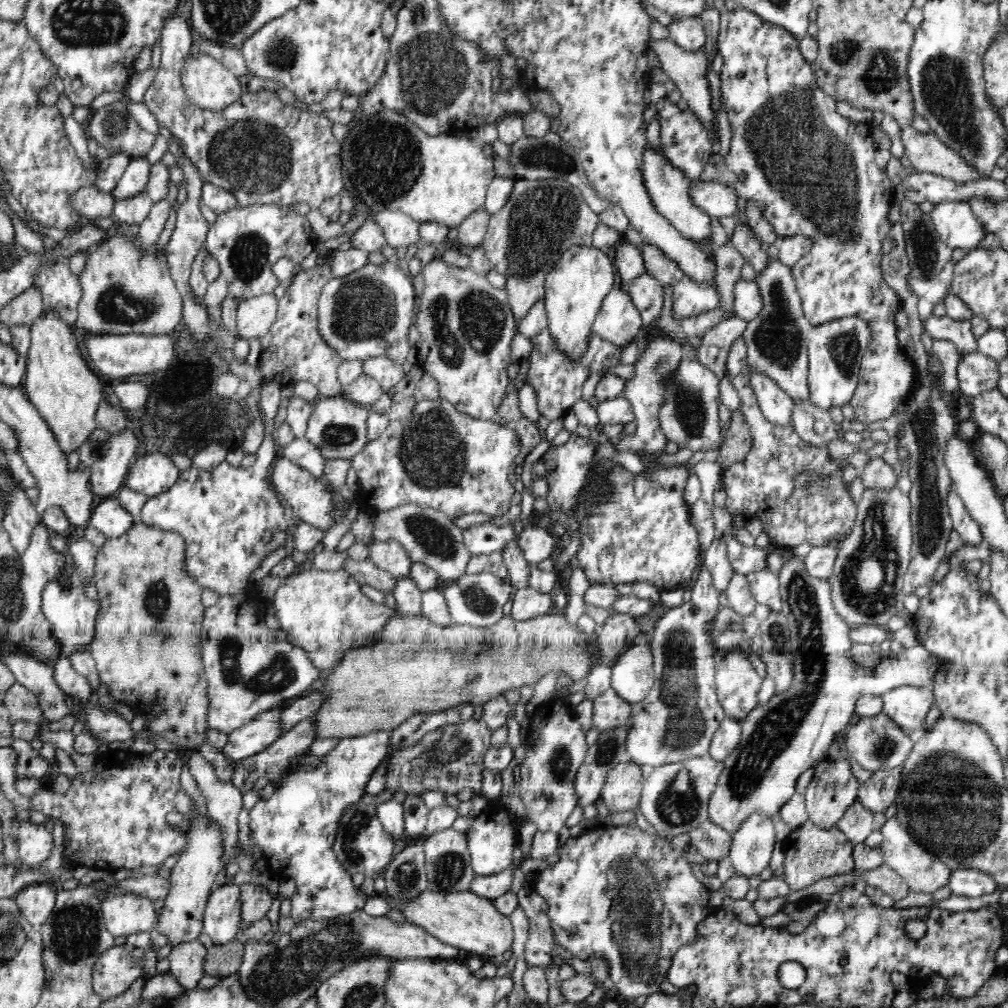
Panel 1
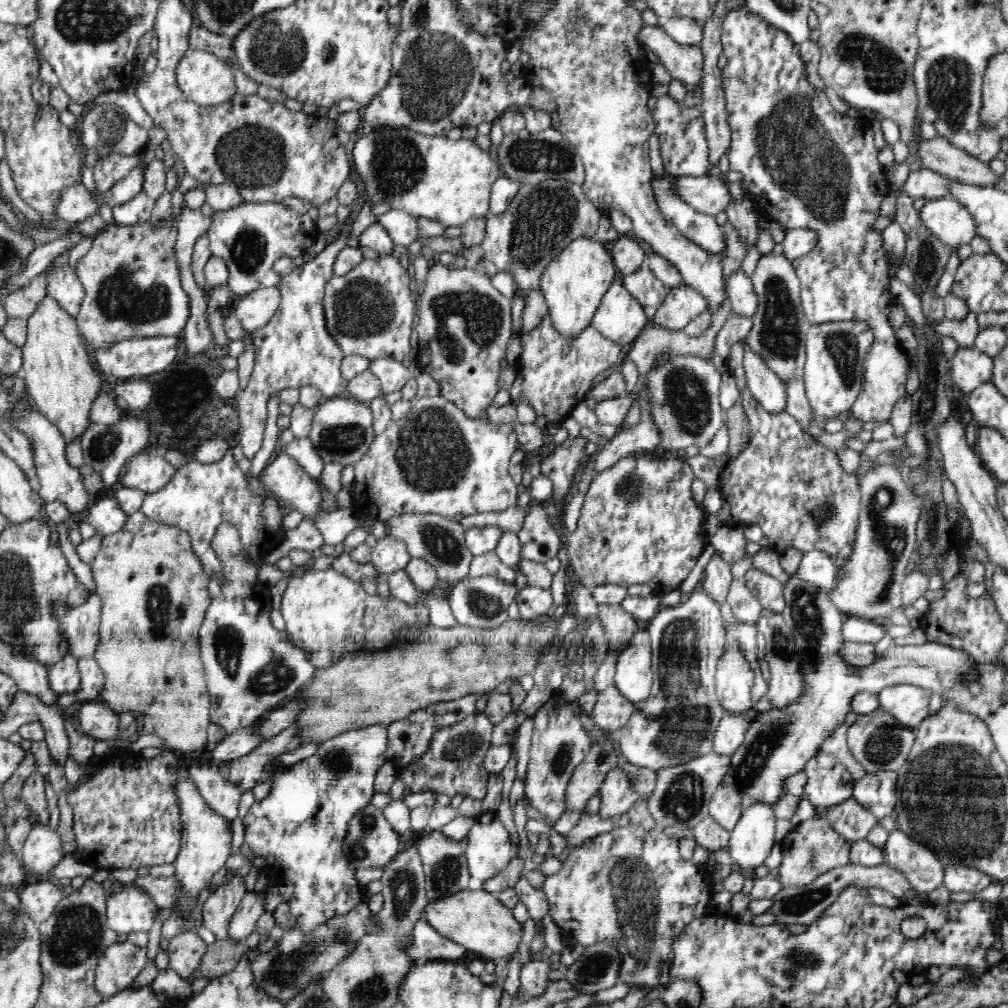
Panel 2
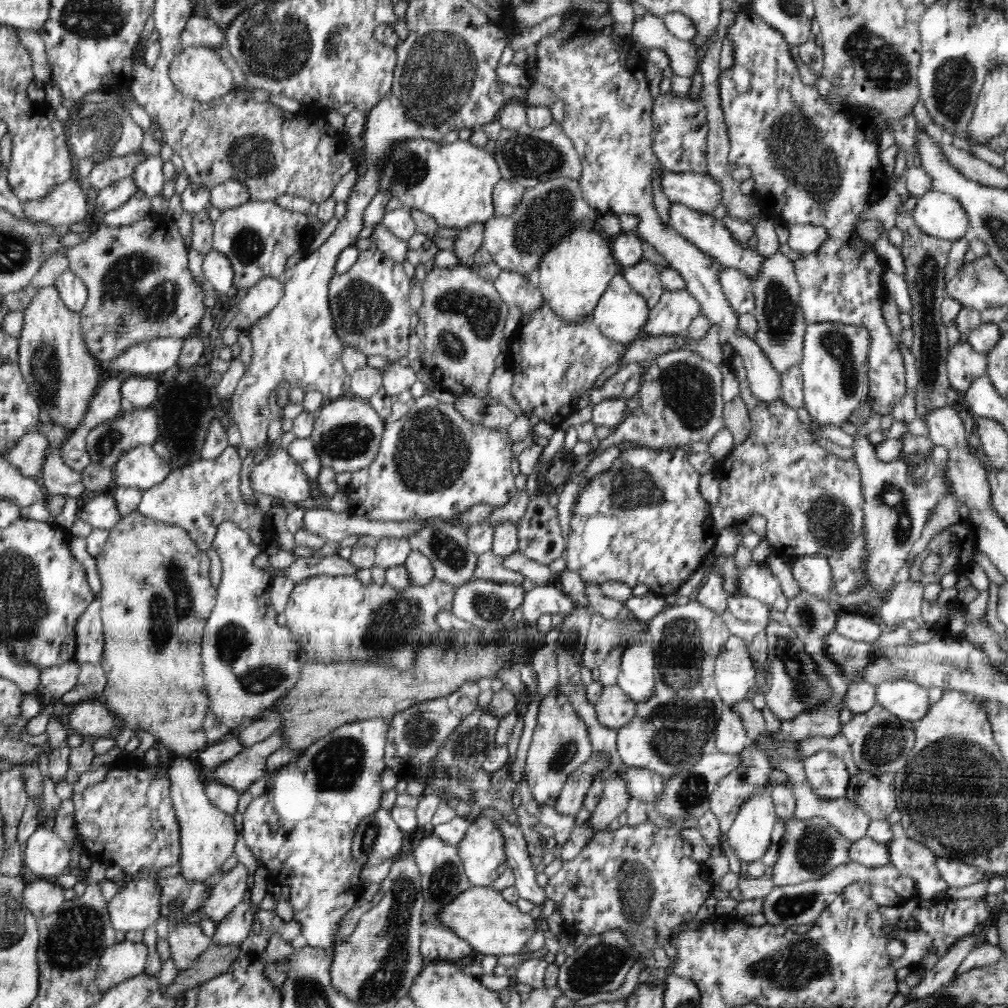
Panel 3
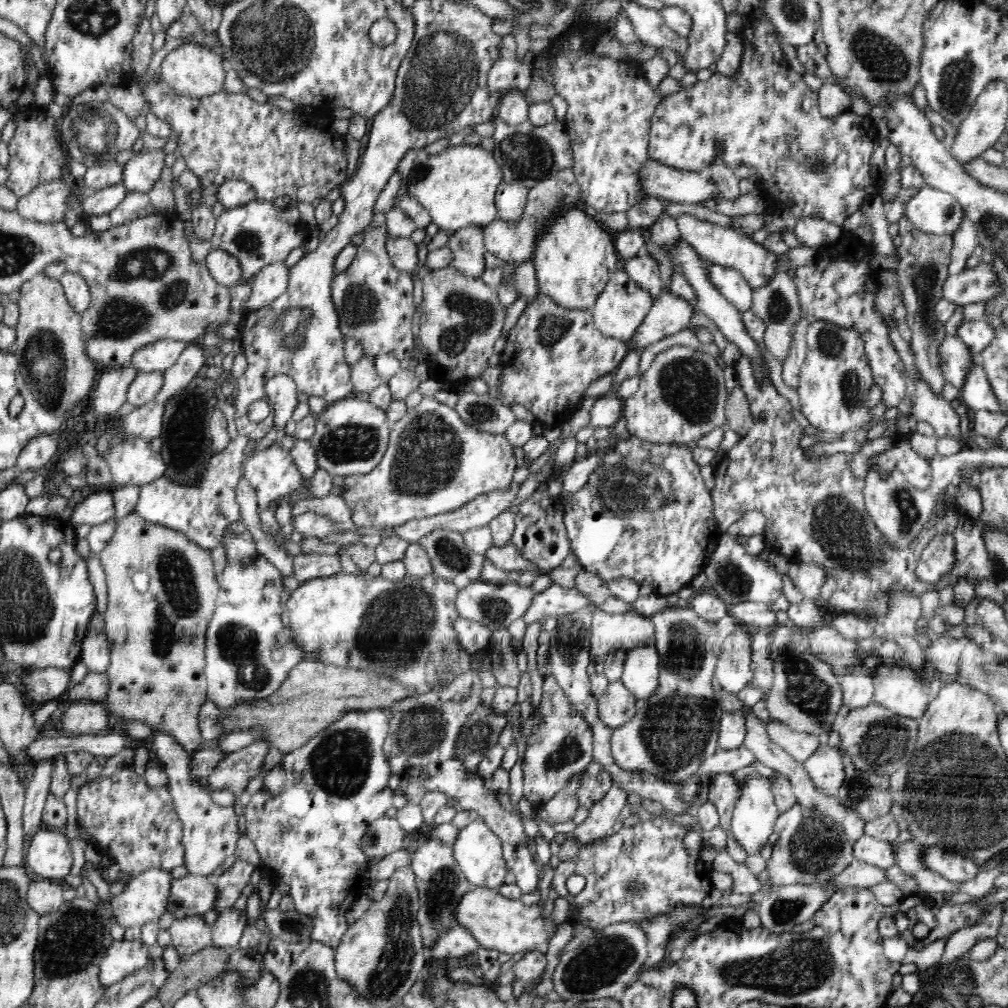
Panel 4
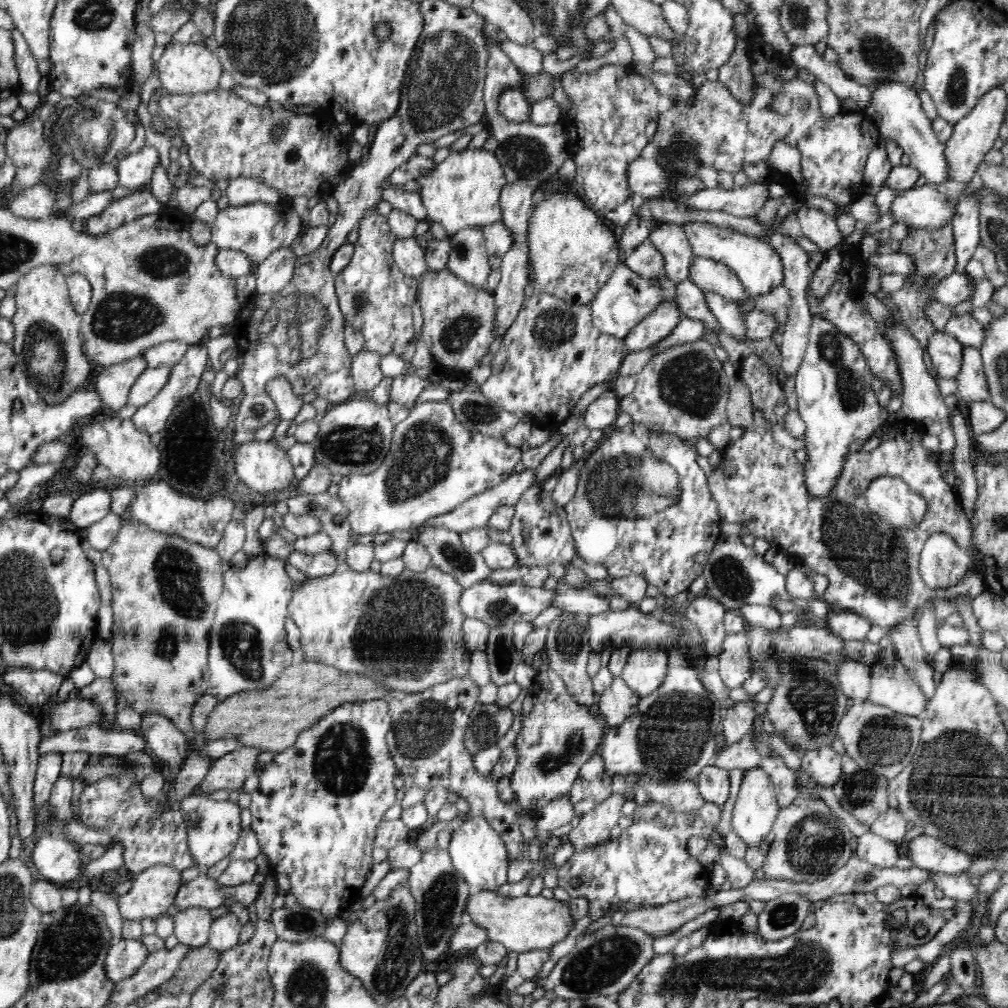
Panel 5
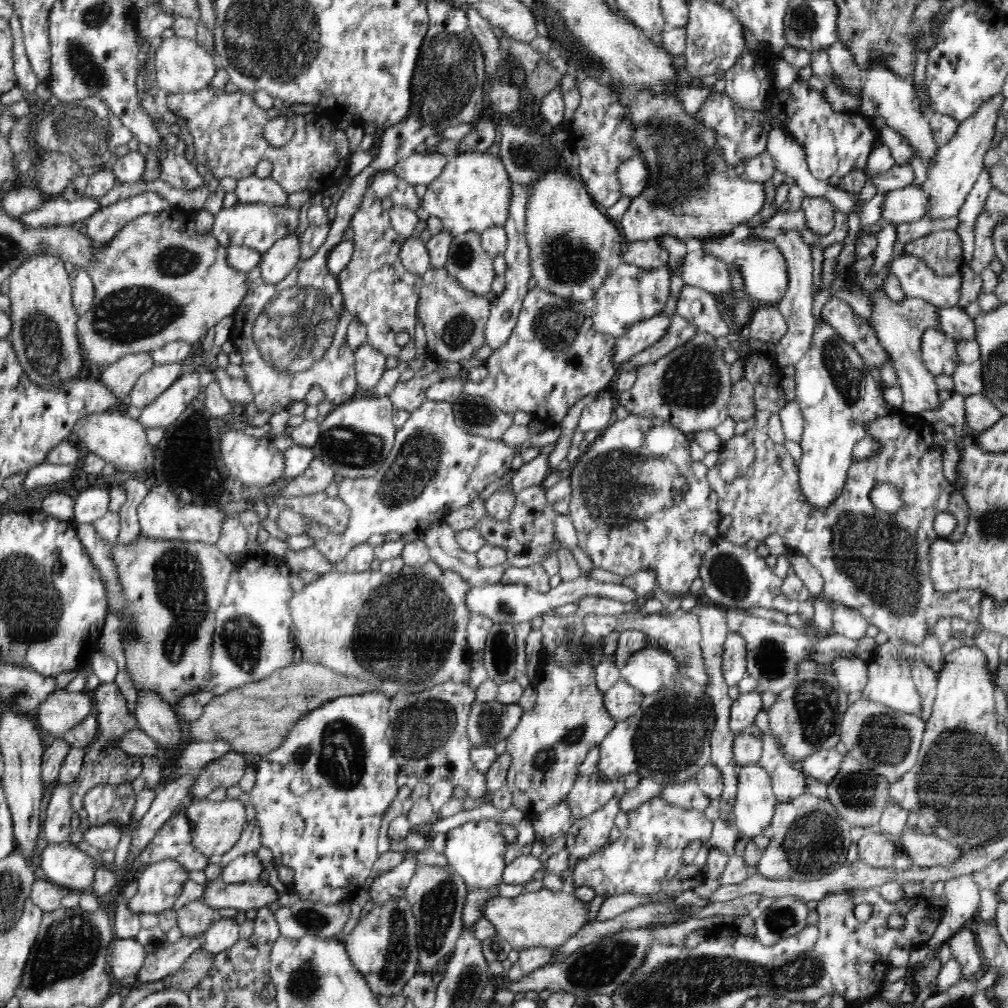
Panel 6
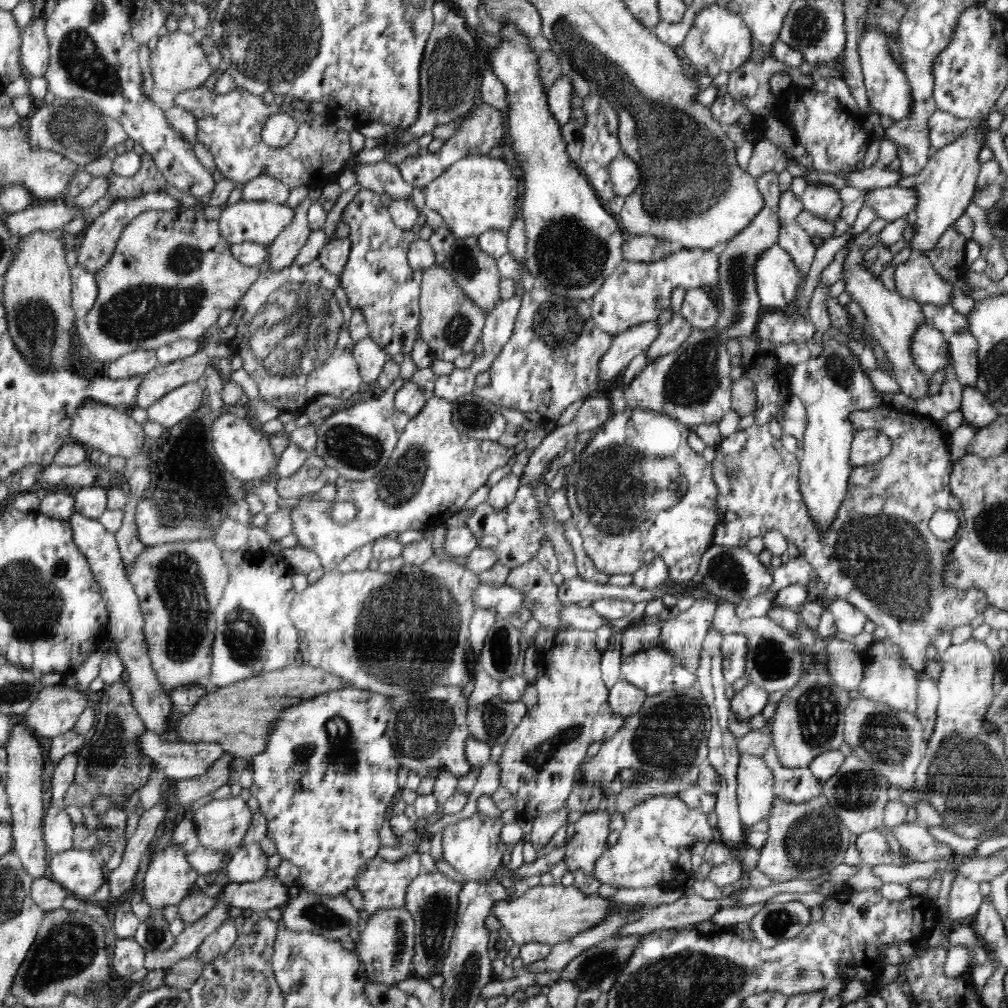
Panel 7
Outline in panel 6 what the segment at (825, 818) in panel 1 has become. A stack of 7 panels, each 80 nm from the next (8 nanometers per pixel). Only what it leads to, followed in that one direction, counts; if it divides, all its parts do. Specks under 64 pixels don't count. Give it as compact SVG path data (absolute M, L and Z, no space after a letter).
M835 747L822 749L808 755L803 761L802 766L805 772L816 778L821 783L830 785L834 776L838 774L843 756L836 751Z

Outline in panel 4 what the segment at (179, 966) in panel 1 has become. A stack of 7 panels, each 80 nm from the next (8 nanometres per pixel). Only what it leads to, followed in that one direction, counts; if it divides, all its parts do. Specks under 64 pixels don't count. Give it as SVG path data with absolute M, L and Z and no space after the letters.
M203 915L176 918L169 932L171 944L180 958L202 951L212 944L211 928L206 924Z

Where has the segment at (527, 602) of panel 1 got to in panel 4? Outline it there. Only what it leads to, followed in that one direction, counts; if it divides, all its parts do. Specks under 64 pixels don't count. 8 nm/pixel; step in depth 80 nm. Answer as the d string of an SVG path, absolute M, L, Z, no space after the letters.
M553 583L550 588L546 588L534 596L523 619L529 625L536 620L551 616L579 613L591 615L597 609L598 606L586 598L580 590L566 589L564 586Z

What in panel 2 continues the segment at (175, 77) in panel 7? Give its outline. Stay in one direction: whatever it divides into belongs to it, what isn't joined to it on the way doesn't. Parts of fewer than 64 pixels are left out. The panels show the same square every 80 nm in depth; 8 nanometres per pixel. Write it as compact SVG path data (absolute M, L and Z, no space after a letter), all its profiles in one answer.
M189 48L176 66L176 82L186 98L210 107L236 94L230 69L228 63L210 51Z

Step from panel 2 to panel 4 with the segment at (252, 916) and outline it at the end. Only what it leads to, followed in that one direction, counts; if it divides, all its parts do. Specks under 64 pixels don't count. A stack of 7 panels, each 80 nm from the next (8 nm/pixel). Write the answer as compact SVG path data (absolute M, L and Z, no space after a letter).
M230 909L219 913L216 922L211 927L212 945L231 950L237 948L247 927L246 910Z

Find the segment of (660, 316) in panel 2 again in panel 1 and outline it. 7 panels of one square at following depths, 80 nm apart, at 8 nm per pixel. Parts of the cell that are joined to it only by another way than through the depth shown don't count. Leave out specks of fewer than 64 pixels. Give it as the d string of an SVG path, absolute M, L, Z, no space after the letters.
M684 275L673 286L673 313L682 322L682 318L699 316L719 308L720 295L716 285L698 283Z

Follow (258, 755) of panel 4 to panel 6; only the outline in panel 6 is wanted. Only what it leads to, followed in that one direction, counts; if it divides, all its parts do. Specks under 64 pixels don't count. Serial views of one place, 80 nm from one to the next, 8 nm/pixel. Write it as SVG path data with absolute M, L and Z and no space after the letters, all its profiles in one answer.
M234 750L209 762L196 776L189 793L190 799L204 800L218 789L227 790L238 785L248 766L245 755Z

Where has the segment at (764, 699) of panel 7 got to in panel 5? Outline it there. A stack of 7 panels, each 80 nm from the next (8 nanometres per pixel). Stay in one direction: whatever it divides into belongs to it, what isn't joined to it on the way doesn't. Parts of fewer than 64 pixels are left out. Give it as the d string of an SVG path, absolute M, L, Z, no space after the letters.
M742 701L726 710L723 719L721 719L721 734L725 744L734 744L740 742L747 733L752 730L752 722L756 718L754 707L757 701Z

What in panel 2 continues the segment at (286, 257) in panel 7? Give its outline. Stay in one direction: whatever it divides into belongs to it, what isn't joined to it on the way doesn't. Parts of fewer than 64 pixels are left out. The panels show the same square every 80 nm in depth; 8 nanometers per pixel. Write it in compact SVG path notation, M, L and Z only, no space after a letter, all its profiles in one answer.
M279 287L258 288L250 292L248 296L241 297L233 309L244 331L250 334L256 333L262 327L266 327L270 320L273 320L279 303L281 292Z

